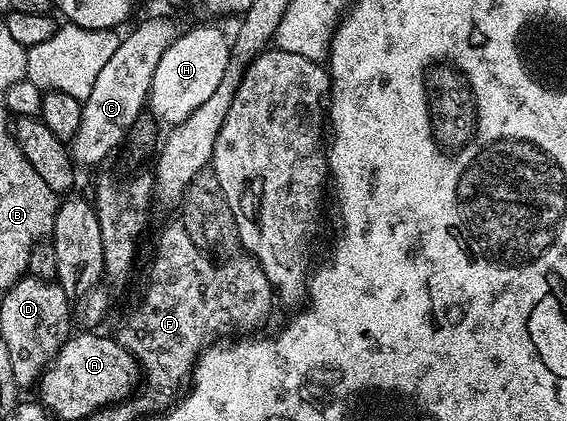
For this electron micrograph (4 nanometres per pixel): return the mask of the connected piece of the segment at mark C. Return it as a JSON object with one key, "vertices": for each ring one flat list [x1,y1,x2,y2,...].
{"vertices":[[151,17,141,22,127,37,120,40,116,52,109,57,104,68,97,73,97,78,90,90,89,97,85,99,81,115,81,124,77,133,69,141,71,158,80,166,95,165,107,158,130,134,130,130,144,114,152,87,153,74,156,73,157,64,165,49,169,47,177,34,177,28,167,19]]}

